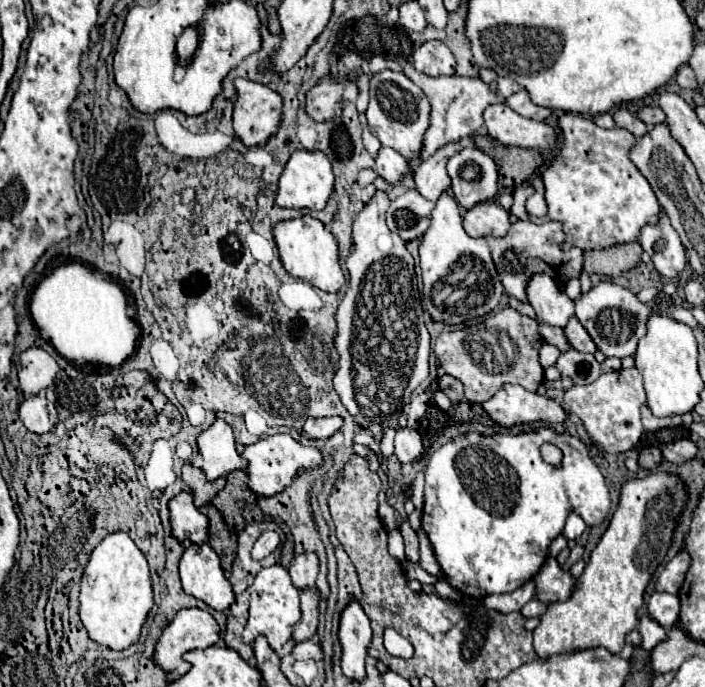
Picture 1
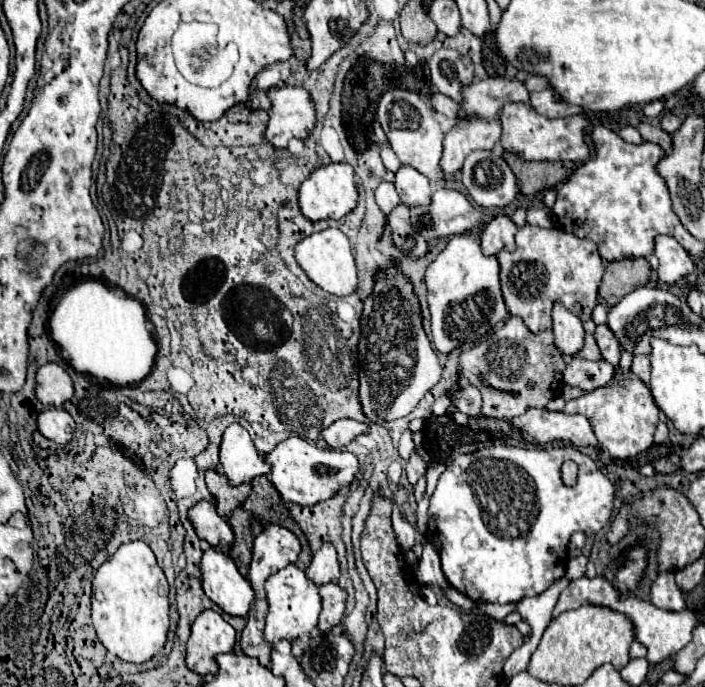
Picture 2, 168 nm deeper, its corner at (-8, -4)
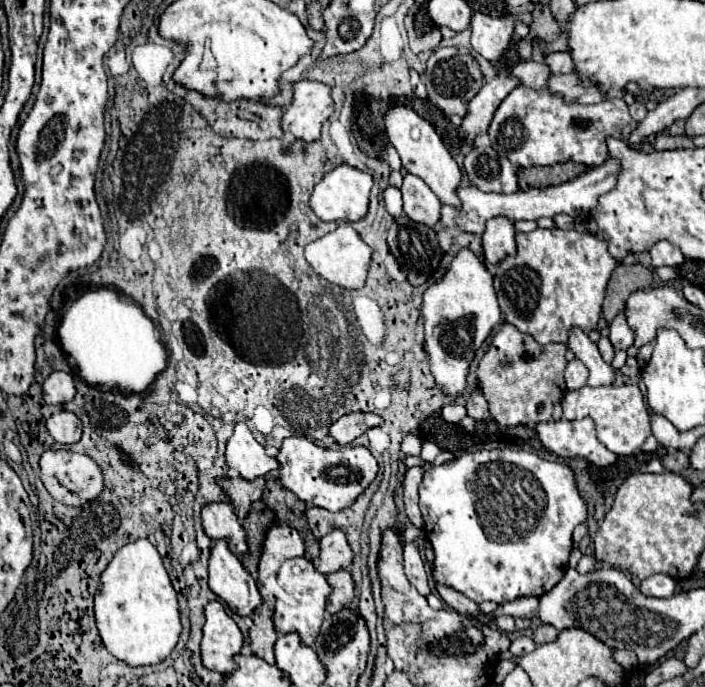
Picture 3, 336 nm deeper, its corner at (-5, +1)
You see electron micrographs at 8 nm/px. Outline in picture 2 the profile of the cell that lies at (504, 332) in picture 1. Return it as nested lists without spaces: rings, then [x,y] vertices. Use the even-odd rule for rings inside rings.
[[[510,317],[498,331],[494,339],[486,339],[480,345],[462,349],[460,353],[460,371],[484,399],[482,415],[494,419],[514,419],[530,407],[544,409],[550,399],[558,397],[562,391],[562,373],[564,359],[554,347],[554,335],[550,329],[534,335],[520,317]]]

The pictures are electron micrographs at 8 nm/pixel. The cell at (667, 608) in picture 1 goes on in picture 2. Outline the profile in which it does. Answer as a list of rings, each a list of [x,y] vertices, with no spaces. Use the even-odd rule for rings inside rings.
[[[664,571],[658,575],[658,579],[652,583],[650,589],[650,601],[656,607],[668,609],[668,611],[680,611],[686,607],[682,591],[678,589],[676,581],[674,581],[674,573],[672,571]]]

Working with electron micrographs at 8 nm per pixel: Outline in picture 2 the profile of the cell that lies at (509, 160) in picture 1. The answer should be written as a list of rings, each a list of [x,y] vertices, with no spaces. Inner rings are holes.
[[[504,153],[504,159],[512,167],[518,179],[518,187],[524,195],[536,195],[542,189],[552,189],[562,183],[570,171],[572,163],[548,163],[548,161],[524,161],[512,153]]]

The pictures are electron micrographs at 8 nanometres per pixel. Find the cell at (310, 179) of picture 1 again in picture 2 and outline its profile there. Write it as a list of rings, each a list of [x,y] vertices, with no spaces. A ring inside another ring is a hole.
[[[330,163],[328,167],[316,169],[300,187],[300,209],[310,221],[322,221],[322,219],[342,219],[358,205],[358,187],[354,183],[354,169],[348,163]]]

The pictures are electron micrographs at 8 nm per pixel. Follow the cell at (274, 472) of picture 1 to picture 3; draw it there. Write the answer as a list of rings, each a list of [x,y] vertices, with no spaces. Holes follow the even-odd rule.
[[[305,436],[285,438],[279,448],[277,462],[281,464],[279,480],[287,490],[291,490],[305,504],[321,506],[331,512],[351,506],[355,496],[359,496],[379,472],[377,460],[363,446],[343,446],[339,450],[329,450],[313,444]]]

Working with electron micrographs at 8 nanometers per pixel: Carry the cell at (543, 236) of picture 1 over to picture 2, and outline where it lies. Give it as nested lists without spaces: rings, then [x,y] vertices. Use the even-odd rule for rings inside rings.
[[[524,225],[516,233],[516,251],[500,251],[500,289],[510,315],[520,317],[532,333],[552,327],[552,307],[562,303],[580,321],[588,321],[596,301],[598,285],[604,275],[604,263],[598,253],[598,245],[590,239],[580,239],[574,233],[552,229],[540,229]]]

